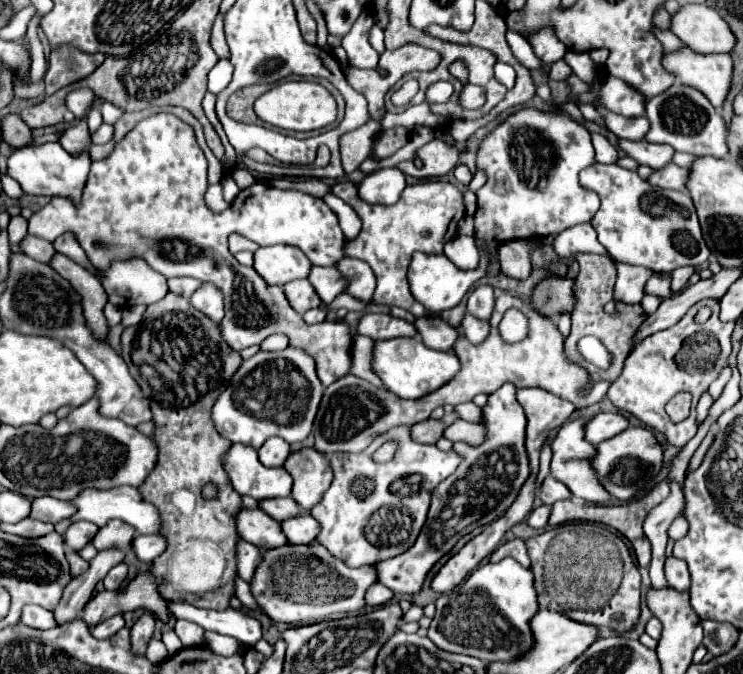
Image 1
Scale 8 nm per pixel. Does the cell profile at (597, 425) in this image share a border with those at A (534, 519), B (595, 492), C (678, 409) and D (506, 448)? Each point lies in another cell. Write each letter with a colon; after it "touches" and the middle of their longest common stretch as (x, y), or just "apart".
A: apart
B: touches (584, 435)
C: apart
D: apart

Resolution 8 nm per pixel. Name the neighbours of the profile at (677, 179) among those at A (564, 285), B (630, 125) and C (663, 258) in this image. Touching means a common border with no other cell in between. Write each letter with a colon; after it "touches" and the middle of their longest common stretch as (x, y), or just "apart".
A: apart
B: apart
C: touches (664, 188)

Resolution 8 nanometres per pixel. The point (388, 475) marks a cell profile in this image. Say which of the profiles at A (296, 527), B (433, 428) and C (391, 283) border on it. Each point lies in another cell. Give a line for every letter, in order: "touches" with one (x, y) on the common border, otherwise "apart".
A: touches (318, 522)
B: touches (417, 440)
C: apart

